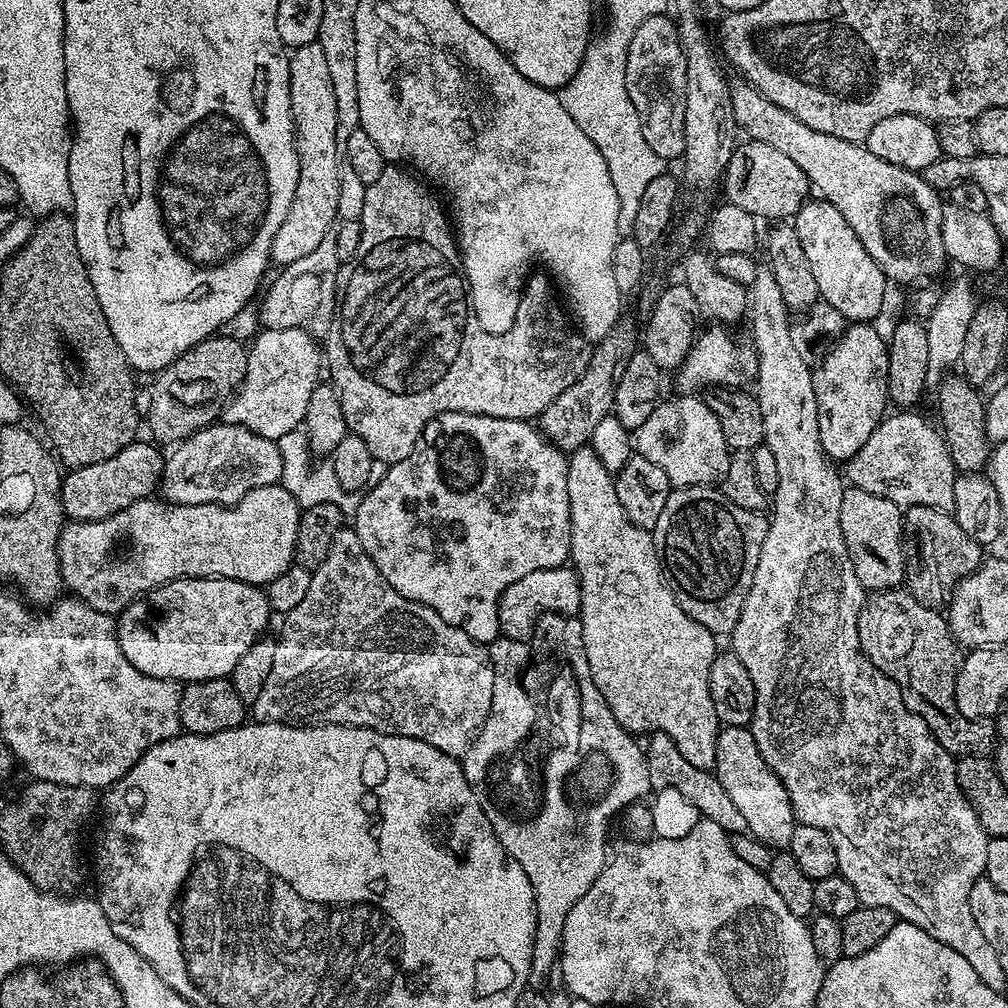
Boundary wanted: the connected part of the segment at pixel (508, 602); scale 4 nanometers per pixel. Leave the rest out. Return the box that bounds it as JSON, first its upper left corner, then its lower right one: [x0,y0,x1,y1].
[498,567,580,641]

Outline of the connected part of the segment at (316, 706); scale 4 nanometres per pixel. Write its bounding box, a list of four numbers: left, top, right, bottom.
[251,526,494,758]

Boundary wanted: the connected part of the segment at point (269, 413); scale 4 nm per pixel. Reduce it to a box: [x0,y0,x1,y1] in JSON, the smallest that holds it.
[222,328,322,441]

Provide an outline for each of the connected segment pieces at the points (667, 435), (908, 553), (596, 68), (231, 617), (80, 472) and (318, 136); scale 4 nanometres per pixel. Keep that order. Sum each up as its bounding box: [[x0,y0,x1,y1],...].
[[634,394,730,488],[902,506,982,609],[558,8,666,234],[116,578,272,684],[60,443,165,521],[271,44,342,266]]

